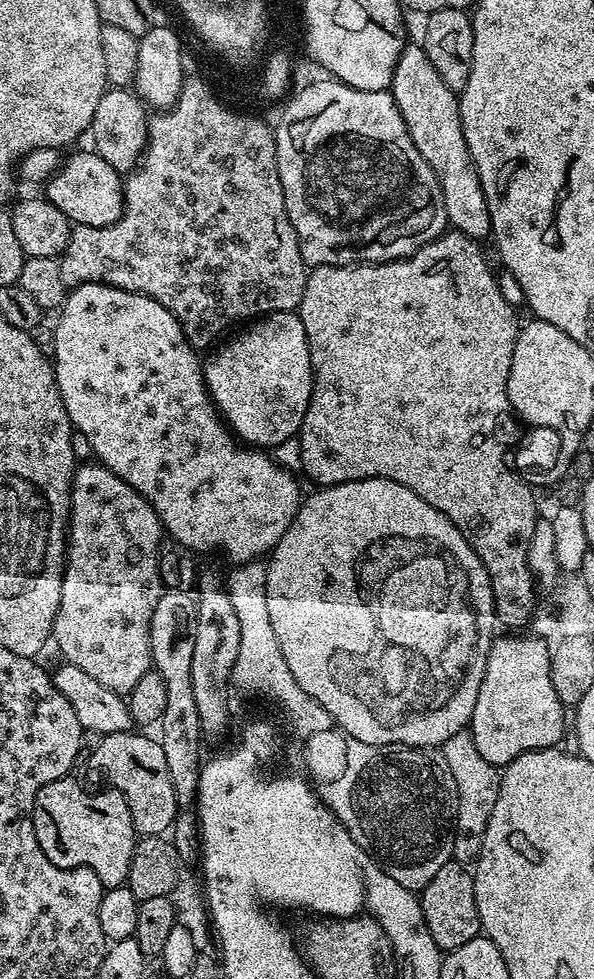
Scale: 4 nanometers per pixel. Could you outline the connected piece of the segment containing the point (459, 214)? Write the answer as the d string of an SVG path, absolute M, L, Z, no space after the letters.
M405 43L392 75L390 91L406 122L406 130L414 146L420 151L422 158L426 158L430 170L434 170L438 178L449 225L472 240L483 241L483 236L487 237L492 231L492 219L486 206L486 194L482 194L482 182L466 146L460 101L457 93L452 92L450 86L442 82L442 78L438 78L434 62L430 62L419 43Z

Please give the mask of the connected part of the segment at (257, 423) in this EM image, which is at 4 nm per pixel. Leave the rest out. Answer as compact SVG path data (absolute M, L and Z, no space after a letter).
M270 312L266 316L259 317L255 322L249 323L245 328L248 329L245 332L238 333L233 340L226 341L209 360L205 359L203 361L204 384L208 388L208 395L211 396L212 403L216 406L216 411L220 413L225 425L227 425L237 441L261 450L273 450L272 448L286 443L291 436L293 439L299 433L302 426L302 418L306 414L306 406L312 397L312 363L310 362L306 330L296 312Z

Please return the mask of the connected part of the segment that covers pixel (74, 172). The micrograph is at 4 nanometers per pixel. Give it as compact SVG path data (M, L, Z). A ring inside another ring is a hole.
M94 150L88 152L76 152L72 157L65 159L59 167L59 171L53 173L46 181L46 198L73 225L82 226L110 226L118 222L118 218L124 209L124 185L122 183L121 173L106 162Z

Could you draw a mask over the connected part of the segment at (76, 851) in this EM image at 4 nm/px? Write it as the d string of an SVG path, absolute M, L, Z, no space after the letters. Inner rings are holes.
M71 775L58 778L34 798L32 825L38 846L59 868L89 868L98 874L105 889L121 887L127 881L130 858L138 839L126 798L115 790L87 792Z

